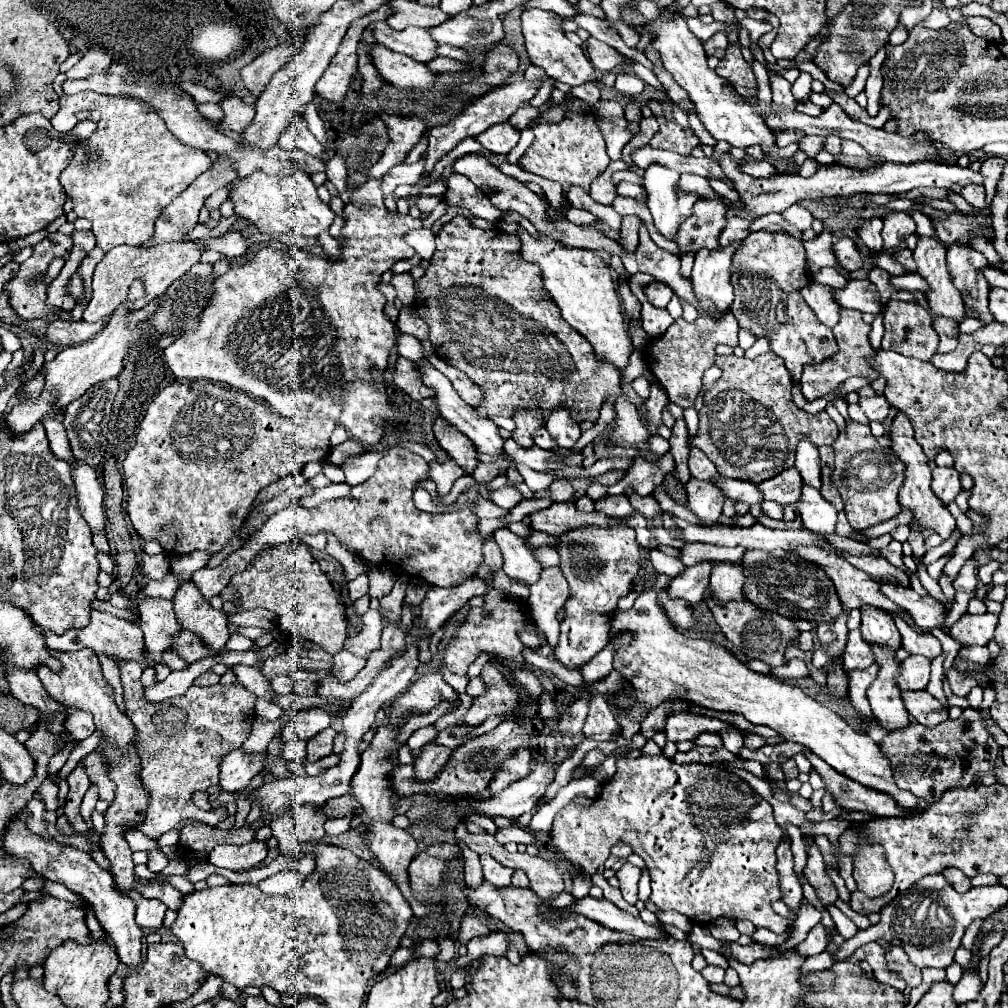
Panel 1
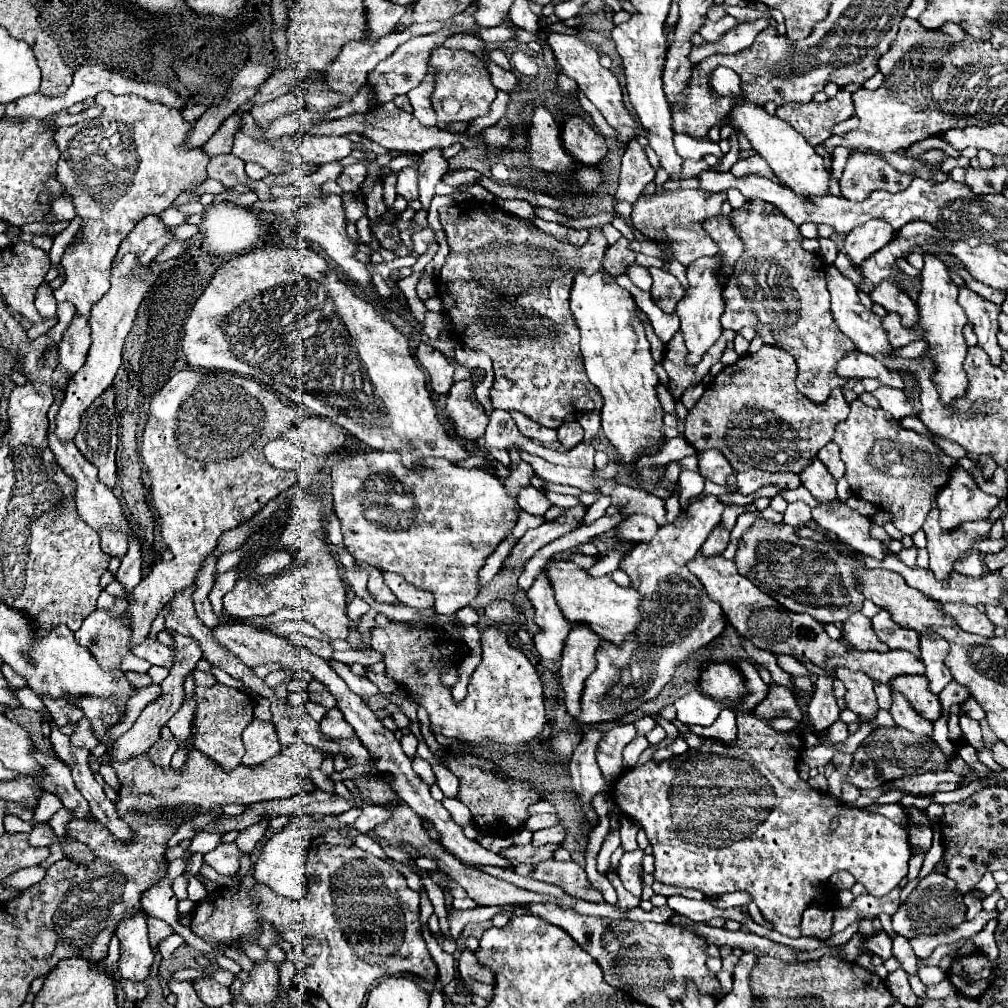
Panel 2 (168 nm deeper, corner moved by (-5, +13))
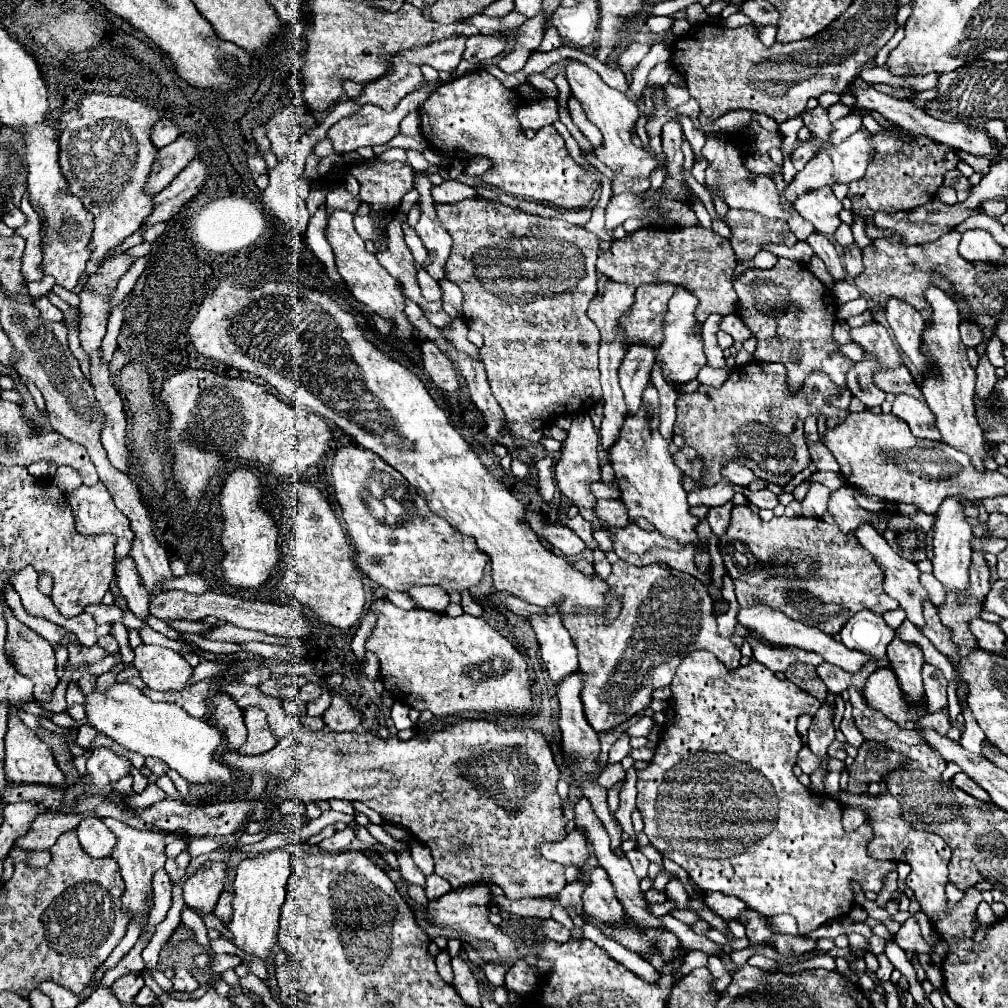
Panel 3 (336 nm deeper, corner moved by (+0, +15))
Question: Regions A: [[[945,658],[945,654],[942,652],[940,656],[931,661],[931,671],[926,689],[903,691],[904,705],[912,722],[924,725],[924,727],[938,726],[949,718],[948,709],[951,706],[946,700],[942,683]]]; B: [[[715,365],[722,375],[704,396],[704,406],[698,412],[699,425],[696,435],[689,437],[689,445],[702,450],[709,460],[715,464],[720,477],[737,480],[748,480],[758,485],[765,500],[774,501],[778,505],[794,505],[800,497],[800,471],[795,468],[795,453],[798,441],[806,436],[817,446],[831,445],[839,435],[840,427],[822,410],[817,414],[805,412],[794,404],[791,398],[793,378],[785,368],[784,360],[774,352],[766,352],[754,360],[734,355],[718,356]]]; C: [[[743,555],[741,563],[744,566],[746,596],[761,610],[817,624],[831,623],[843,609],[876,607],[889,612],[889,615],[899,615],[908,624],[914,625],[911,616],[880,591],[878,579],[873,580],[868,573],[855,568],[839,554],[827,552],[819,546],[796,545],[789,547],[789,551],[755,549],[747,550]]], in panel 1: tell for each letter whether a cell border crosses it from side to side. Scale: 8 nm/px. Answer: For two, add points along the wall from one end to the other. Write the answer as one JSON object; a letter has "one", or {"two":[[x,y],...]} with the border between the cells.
{"A":{"two":[[926,689],[937,699],[948,708]]},"B":{"two":[[794,466],[786,467],[770,478],[764,479],[758,485]]},"C":{"two":[[789,551],[810,560],[822,570],[832,583],[843,608]]}}

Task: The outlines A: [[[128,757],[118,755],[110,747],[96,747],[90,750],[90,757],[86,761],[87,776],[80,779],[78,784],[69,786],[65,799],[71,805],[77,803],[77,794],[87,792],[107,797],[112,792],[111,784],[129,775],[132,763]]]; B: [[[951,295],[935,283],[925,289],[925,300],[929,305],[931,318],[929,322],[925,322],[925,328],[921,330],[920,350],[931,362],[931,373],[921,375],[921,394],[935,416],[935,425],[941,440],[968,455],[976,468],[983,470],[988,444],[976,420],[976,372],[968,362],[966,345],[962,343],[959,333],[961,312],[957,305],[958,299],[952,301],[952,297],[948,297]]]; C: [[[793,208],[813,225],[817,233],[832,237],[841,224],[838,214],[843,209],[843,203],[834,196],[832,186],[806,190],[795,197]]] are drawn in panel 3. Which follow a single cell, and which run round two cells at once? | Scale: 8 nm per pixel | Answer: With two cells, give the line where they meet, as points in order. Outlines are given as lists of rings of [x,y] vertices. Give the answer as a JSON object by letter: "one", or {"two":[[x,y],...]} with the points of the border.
{"A":"one","B":"one","C":"one"}

